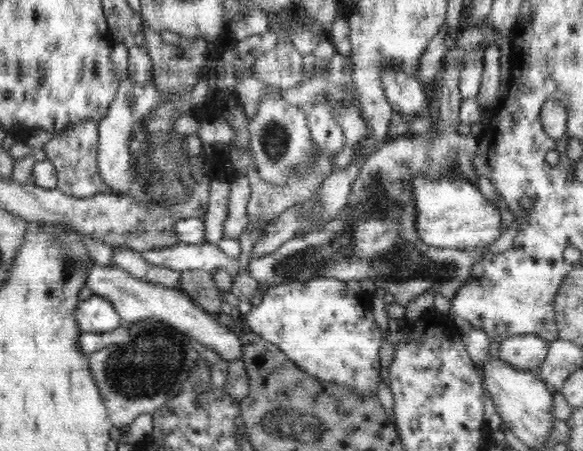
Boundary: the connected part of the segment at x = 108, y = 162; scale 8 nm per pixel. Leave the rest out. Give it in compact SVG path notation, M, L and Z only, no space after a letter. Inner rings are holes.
M130 78L123 79L118 86L115 101L110 104L109 113L100 121L98 131L97 166L101 178L111 187L120 193L129 191L135 183L135 176L131 168L131 155L128 149L129 135L132 129L142 126L142 120L148 114L163 103L158 86L153 80L146 83L133 83Z

